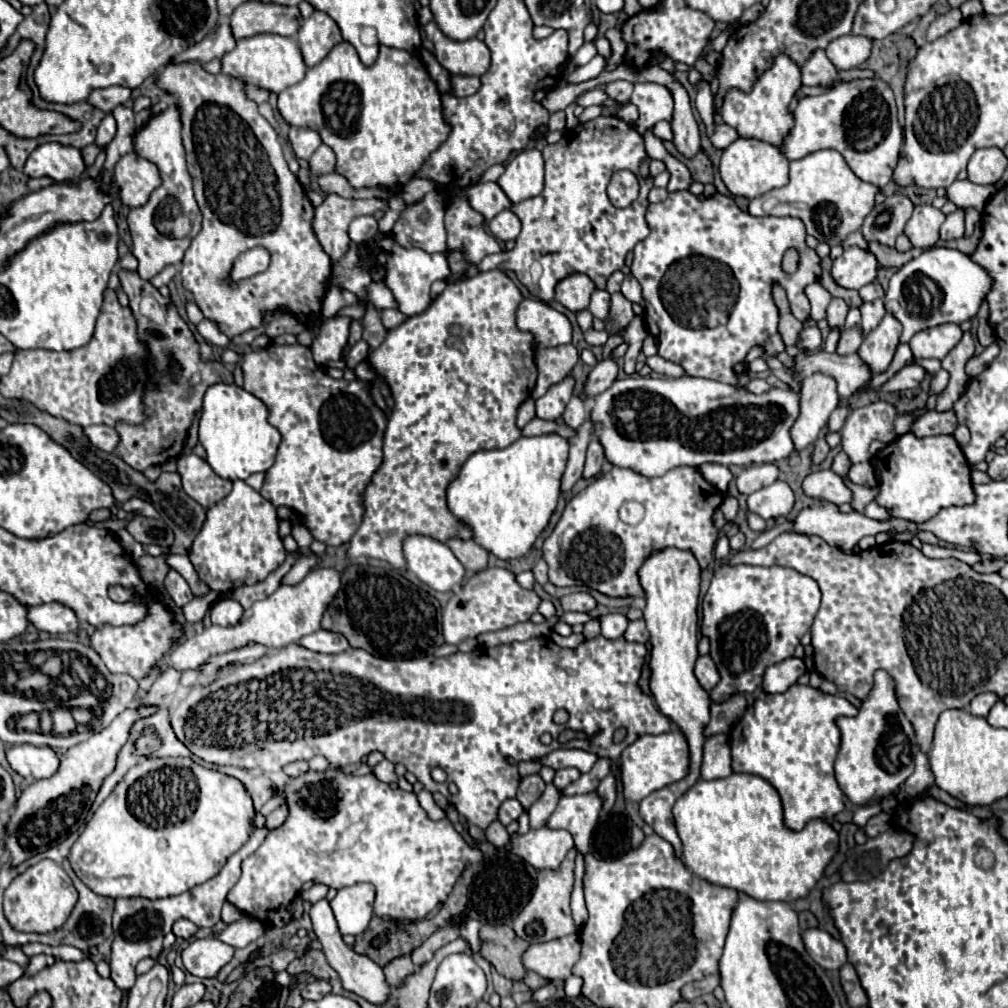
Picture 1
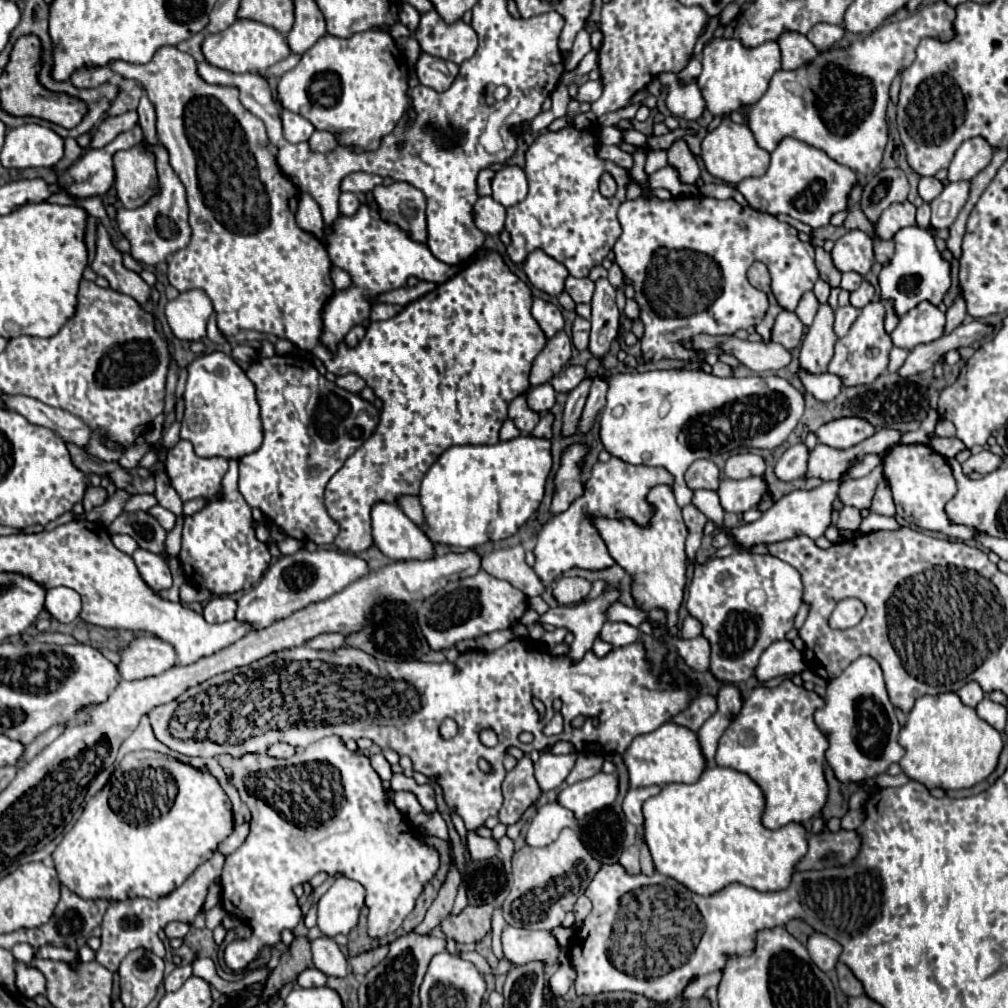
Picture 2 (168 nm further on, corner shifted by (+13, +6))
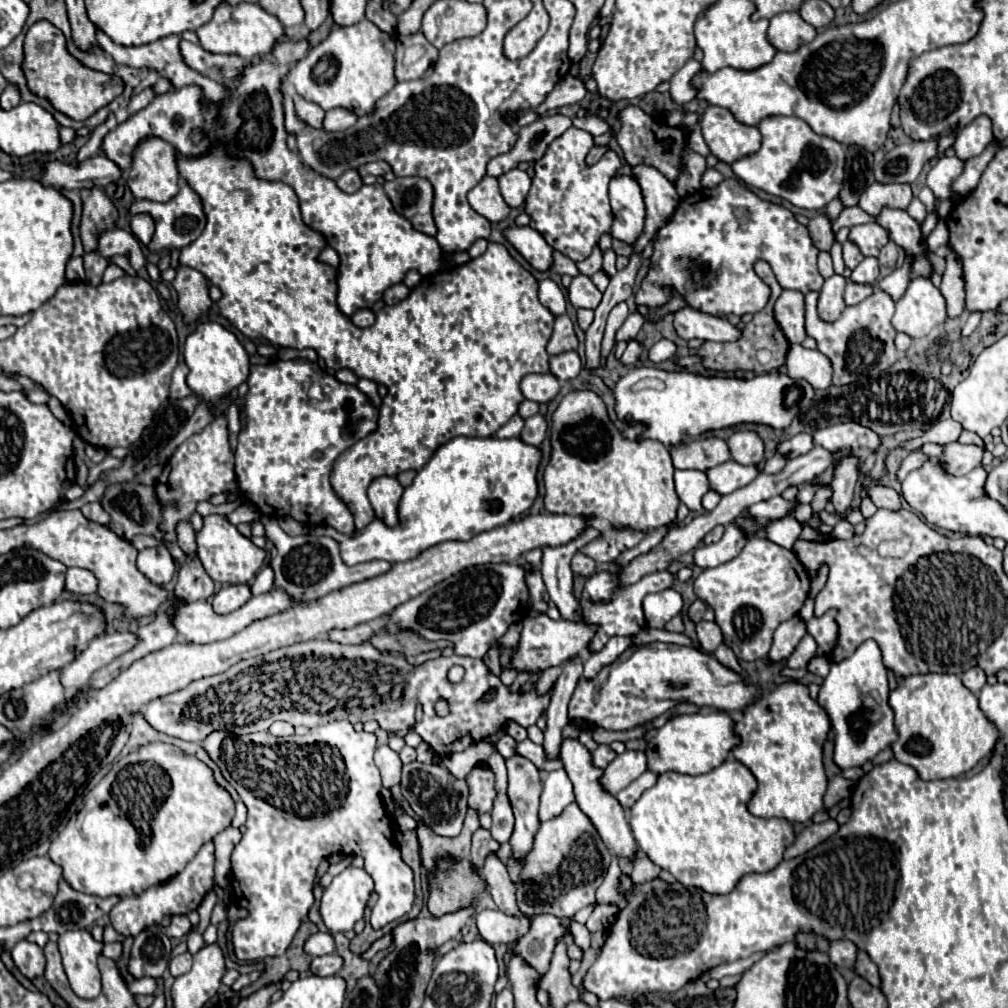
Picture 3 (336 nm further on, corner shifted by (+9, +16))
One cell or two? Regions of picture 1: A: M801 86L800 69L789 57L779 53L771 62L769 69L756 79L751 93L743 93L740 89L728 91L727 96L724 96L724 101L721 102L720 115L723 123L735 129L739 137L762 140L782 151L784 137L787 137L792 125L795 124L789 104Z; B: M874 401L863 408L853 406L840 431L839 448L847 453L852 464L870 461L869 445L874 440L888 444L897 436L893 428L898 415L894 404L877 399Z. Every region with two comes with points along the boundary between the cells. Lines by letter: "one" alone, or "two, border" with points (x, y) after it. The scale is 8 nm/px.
A: one
B: one

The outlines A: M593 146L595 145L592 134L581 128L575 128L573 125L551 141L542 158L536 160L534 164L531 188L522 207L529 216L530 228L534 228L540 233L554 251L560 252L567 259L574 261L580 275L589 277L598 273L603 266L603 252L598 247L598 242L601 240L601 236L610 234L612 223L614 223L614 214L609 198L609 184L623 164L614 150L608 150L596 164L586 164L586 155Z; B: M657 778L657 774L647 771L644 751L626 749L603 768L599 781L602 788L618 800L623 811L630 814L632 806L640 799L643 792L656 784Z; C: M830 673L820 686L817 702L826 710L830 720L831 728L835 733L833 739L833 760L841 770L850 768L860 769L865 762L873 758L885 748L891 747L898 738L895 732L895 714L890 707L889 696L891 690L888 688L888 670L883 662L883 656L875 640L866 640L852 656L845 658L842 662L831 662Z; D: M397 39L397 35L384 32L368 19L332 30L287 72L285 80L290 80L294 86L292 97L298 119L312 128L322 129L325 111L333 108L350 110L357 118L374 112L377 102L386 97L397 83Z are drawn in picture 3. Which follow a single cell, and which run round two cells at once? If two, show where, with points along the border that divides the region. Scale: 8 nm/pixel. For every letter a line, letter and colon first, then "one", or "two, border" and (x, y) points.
A: two, border (597, 247), (584, 259), (576, 263)
B: two, border (646, 771), (630, 782), (614, 796)
C: one
D: two, border (293, 92), (297, 92), (305, 99), (317, 103), (325, 110)

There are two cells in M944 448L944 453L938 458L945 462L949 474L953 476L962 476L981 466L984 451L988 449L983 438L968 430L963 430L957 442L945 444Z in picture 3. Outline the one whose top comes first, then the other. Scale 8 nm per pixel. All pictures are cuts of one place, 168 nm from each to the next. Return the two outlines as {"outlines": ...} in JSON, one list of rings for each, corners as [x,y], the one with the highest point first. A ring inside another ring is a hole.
{"outlines":[[[[963,430],[957,440],[960,444],[964,445],[975,445],[985,447],[983,438],[975,434],[975,432],[969,432],[968,430]]],[[[958,441],[945,444],[944,448],[944,453],[938,458],[945,462],[949,474],[953,476],[962,476],[981,466],[984,451],[988,449],[986,446],[964,445]]]]}

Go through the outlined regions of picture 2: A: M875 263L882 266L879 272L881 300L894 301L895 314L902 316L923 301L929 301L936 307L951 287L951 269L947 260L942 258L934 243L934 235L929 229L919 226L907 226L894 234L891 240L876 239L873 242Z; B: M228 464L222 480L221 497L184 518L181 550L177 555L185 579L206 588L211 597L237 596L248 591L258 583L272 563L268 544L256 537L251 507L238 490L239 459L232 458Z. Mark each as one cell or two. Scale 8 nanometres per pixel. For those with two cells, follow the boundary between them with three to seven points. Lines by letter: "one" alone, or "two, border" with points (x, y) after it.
A: two, border (891, 239), (894, 250), (890, 259), (883, 267)
B: one

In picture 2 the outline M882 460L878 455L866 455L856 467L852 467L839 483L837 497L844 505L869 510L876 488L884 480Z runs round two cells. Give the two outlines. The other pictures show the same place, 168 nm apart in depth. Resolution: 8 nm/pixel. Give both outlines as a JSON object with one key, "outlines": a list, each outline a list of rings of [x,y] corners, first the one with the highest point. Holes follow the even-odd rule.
{"outlines":[[[[866,455],[856,467],[852,467],[851,470],[845,474],[844,479],[863,478],[864,476],[867,476],[867,474],[870,474],[870,472],[874,470],[874,467],[878,466],[881,462],[882,460],[880,460],[878,455]]],[[[881,462],[863,478],[841,480],[837,497],[844,505],[856,507],[858,510],[869,510],[876,488],[884,479],[883,463]]]]}

